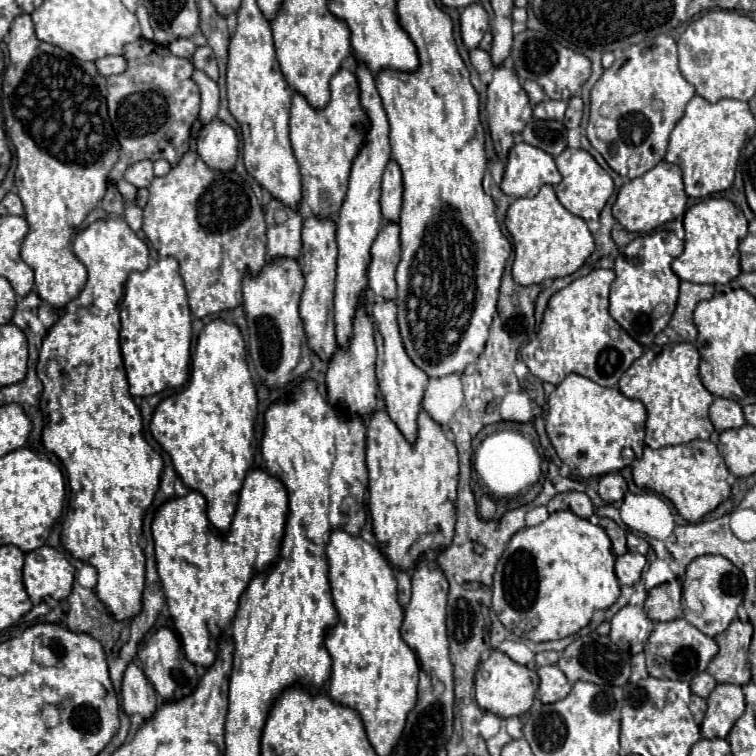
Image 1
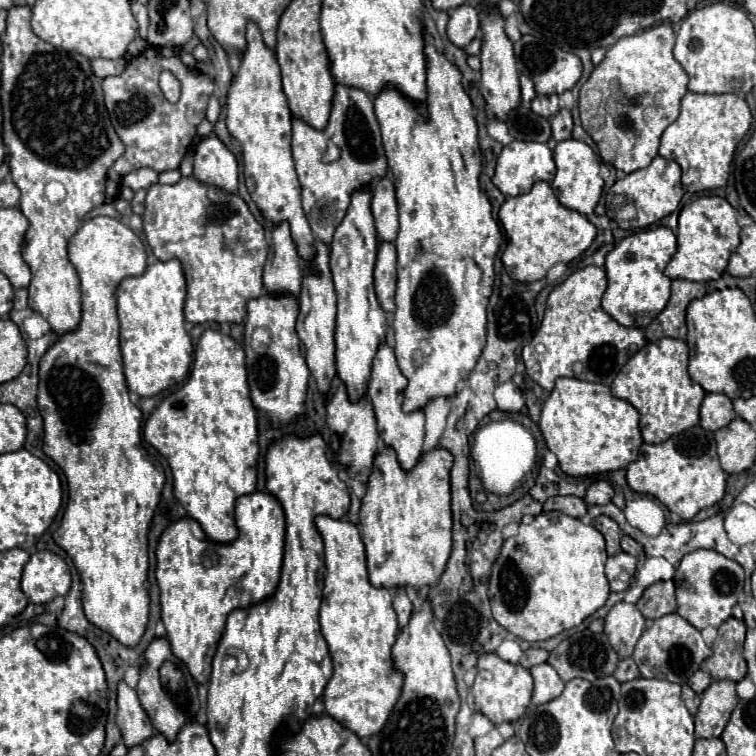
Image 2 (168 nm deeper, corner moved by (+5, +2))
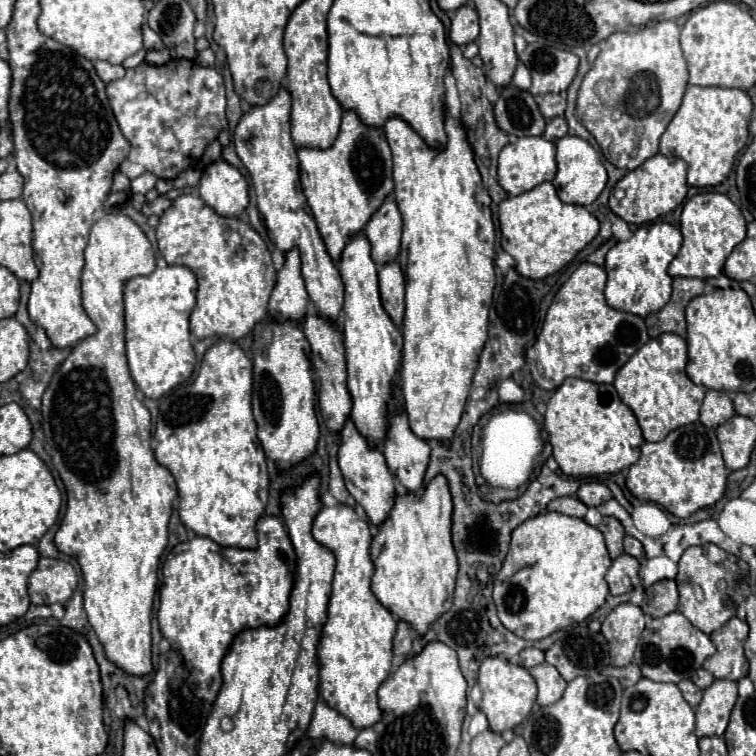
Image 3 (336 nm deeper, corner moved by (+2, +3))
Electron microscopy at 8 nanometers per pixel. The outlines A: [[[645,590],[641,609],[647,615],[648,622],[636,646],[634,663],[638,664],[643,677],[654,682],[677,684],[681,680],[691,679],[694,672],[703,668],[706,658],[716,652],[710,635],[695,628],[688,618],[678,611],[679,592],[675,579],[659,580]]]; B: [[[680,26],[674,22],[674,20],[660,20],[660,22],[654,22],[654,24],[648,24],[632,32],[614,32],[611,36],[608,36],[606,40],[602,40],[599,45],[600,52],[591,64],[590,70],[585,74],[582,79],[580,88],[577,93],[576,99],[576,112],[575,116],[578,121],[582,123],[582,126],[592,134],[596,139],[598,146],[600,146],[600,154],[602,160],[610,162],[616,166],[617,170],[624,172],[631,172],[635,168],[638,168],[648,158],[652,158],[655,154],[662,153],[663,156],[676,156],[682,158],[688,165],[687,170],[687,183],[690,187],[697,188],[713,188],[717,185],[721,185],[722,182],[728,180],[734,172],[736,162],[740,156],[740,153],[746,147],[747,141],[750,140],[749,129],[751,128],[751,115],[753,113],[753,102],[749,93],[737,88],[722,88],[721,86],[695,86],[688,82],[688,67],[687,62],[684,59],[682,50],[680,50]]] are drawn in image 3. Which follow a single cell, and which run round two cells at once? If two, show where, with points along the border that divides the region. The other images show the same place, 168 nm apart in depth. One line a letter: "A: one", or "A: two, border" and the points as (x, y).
A: two, border (677, 611), (671, 611), (659, 617), (648, 618)
B: two, border (688, 82), (683, 91), (681, 104), (659, 137), (659, 152)

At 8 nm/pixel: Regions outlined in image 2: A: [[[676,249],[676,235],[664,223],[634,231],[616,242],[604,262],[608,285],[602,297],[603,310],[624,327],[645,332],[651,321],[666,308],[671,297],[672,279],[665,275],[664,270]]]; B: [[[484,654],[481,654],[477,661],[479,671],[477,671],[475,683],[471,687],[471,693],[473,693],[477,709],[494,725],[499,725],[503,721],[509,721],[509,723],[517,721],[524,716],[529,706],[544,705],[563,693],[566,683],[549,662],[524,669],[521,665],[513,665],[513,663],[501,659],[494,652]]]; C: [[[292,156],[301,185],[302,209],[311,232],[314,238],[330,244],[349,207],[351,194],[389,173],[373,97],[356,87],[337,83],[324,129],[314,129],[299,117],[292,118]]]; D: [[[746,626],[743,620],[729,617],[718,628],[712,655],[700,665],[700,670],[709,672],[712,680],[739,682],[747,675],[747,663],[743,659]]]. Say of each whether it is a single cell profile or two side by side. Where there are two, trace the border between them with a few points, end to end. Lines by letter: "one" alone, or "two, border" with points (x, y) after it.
A: one
B: two, border (529, 669), (528, 671), (533, 679), (532, 704)
C: one
D: one

